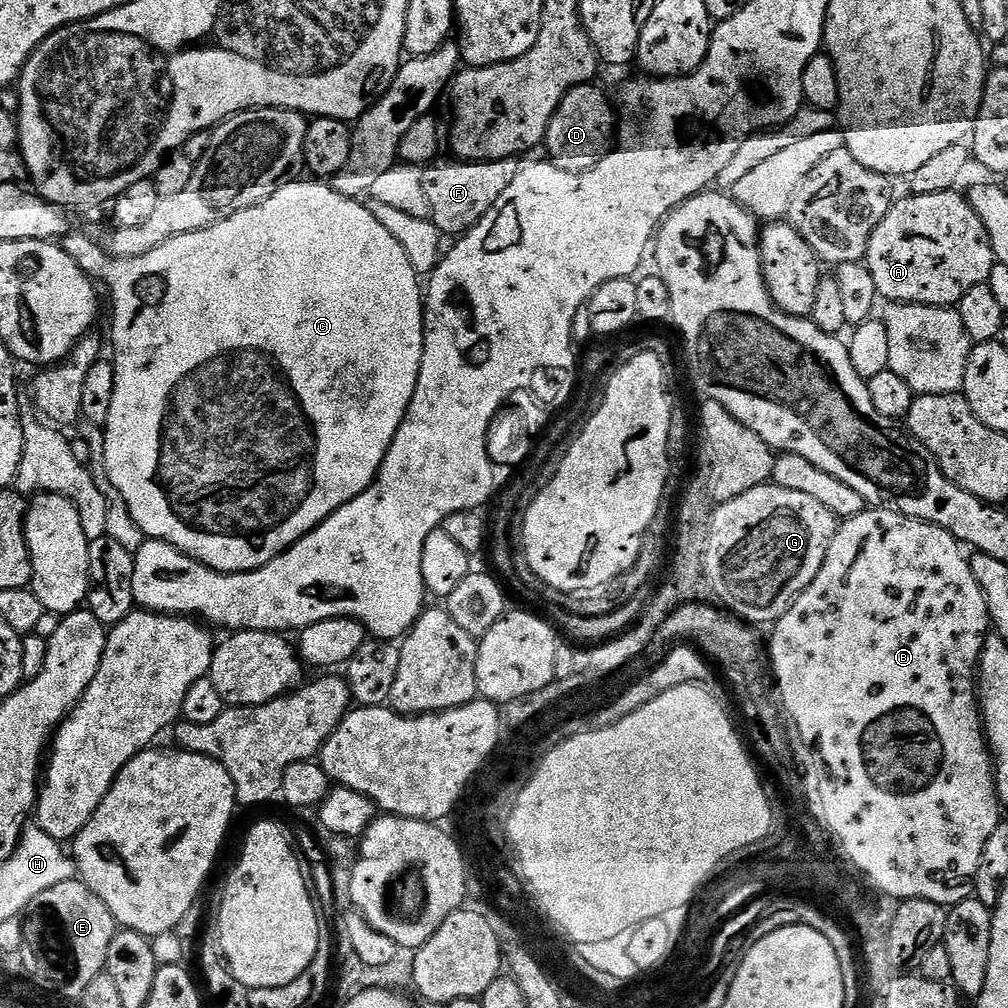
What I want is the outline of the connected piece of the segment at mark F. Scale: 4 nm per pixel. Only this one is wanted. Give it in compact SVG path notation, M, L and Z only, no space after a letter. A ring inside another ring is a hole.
M459 158L437 159L423 169L422 186L430 198L430 221L445 237L459 238L471 230L498 202L502 190L514 182L522 164L519 159L461 160Z

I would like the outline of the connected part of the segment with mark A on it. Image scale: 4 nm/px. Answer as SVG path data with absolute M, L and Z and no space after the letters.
M959 191L939 192L938 194L922 194L914 196L905 195L905 200L897 199L893 203L892 209L886 214L886 218L882 218L882 222L878 222L878 226L874 230L874 234L870 238L870 246L868 247L868 255L866 257L866 267L870 270L870 274L874 278L874 286L876 287L877 297L888 299L892 304L929 304L935 308L951 308L959 305L962 297L970 290L974 290L974 286L979 284L987 284L990 278L990 270L997 264L996 255L992 249L992 243L988 237L986 226L982 222L982 218L978 216L974 209L970 206L967 195L961 194Z

